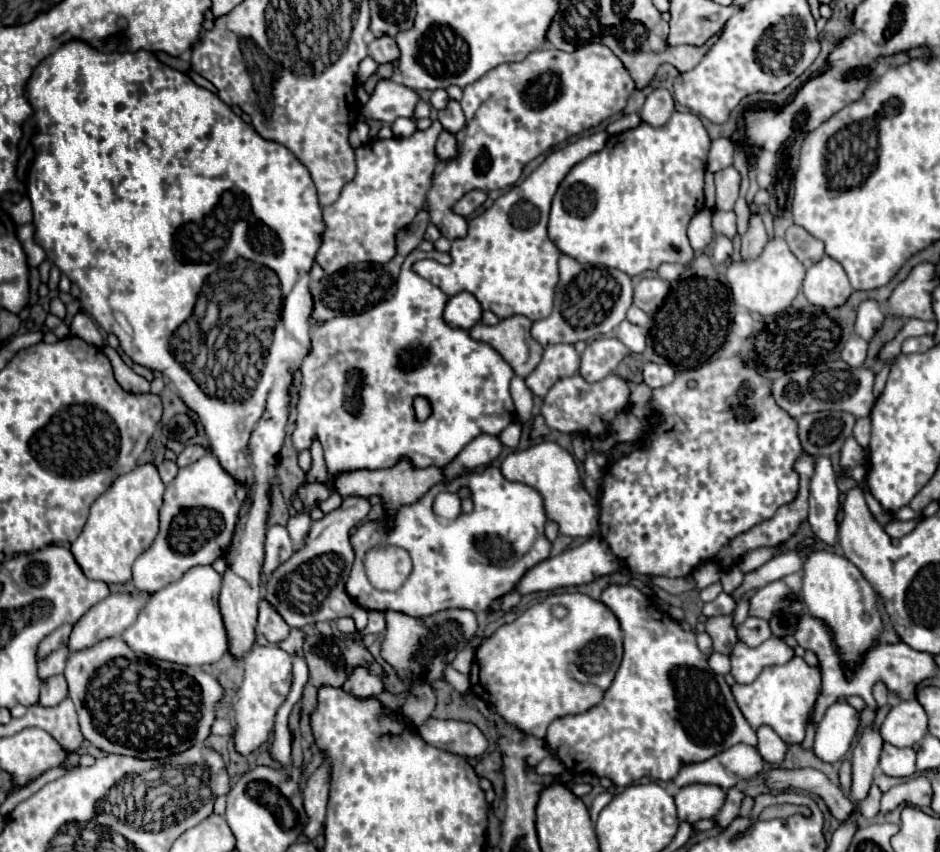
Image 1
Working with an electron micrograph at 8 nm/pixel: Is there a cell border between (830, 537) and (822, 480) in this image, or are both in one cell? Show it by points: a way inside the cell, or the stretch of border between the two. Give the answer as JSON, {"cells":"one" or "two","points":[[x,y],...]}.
{"cells":"one","points":[[827,507]]}

